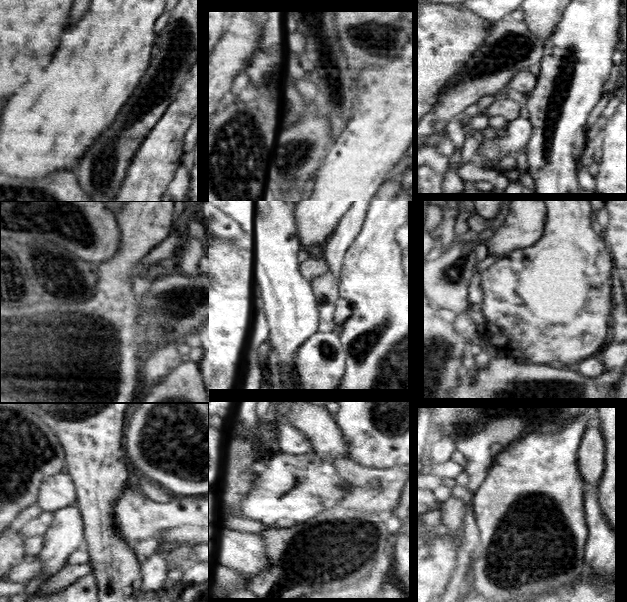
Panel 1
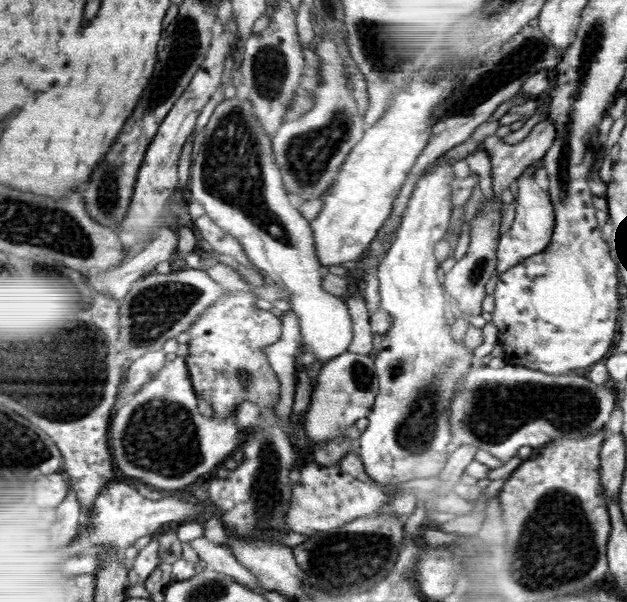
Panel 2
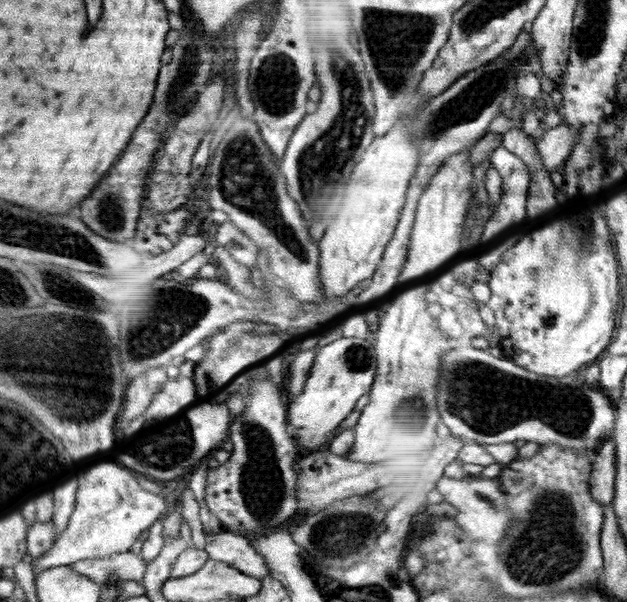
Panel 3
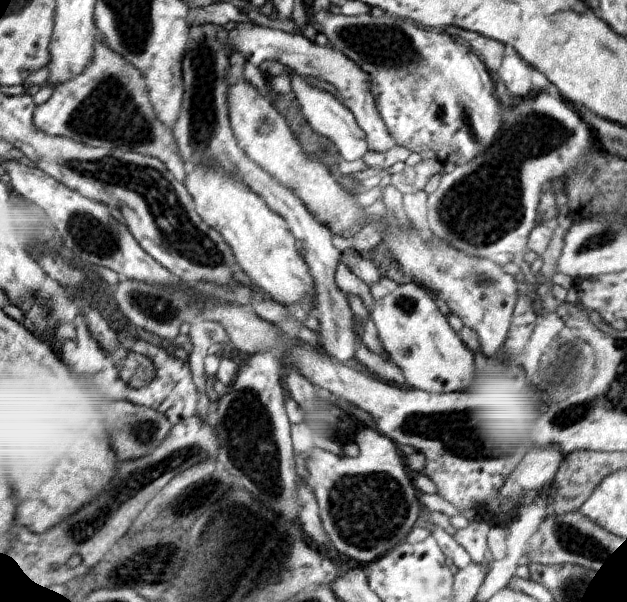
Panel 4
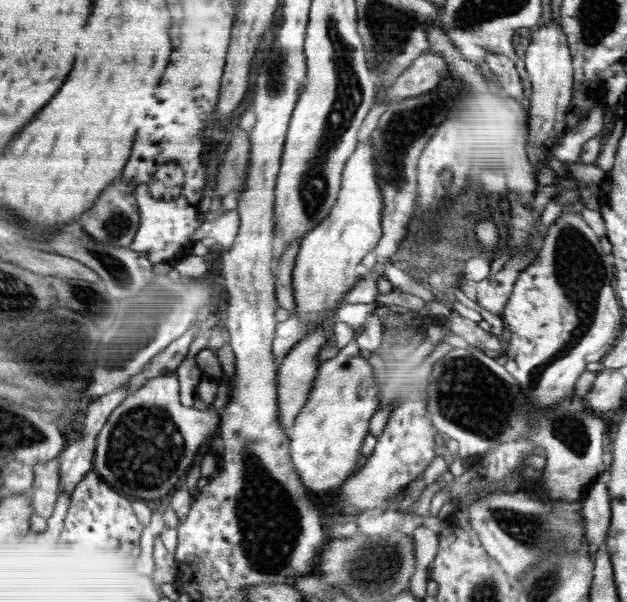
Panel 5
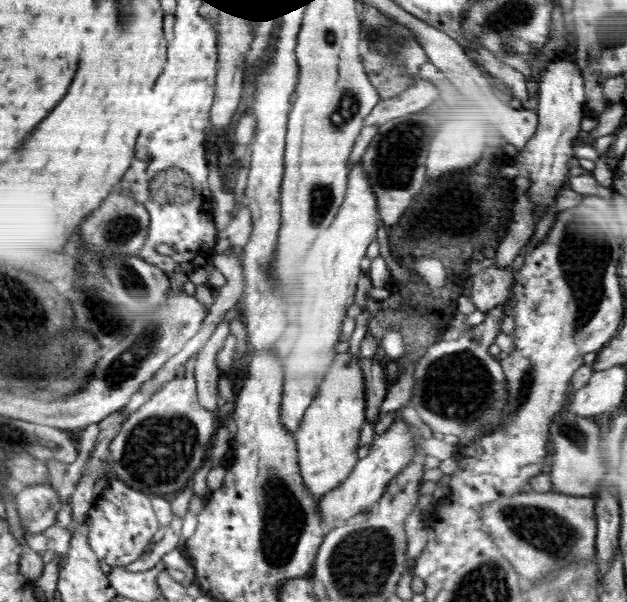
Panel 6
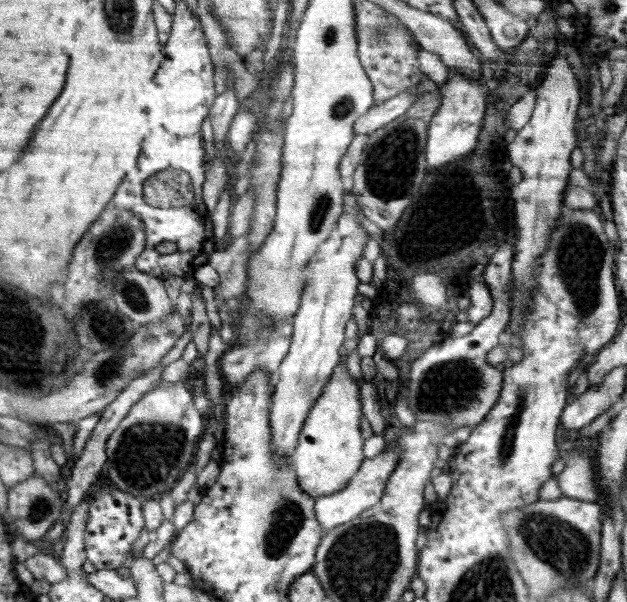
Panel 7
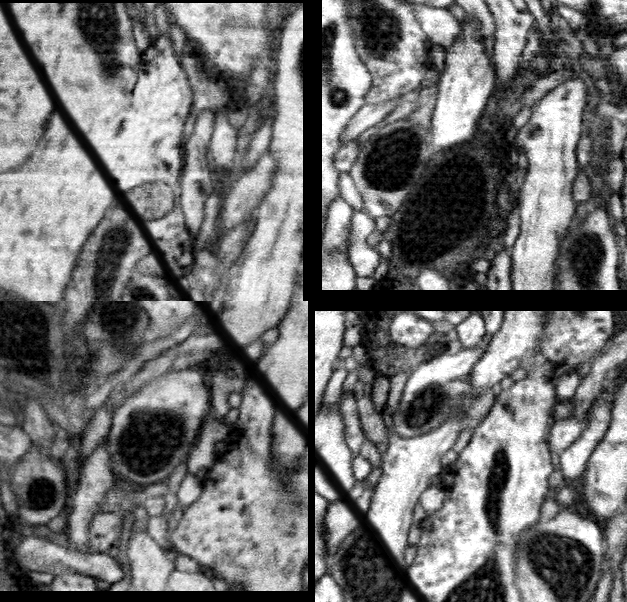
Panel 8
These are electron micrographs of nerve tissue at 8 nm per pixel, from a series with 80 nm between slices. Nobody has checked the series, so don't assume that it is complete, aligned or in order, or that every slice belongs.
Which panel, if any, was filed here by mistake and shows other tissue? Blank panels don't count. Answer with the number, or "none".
none

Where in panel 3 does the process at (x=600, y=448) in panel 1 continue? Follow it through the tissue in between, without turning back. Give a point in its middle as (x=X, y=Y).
(x=605, y=458)

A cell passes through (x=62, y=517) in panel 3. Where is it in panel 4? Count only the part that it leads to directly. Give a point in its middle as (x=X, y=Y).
(x=353, y=588)

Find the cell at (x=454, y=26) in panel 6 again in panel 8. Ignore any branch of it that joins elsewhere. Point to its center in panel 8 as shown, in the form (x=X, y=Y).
(x=396, y=53)

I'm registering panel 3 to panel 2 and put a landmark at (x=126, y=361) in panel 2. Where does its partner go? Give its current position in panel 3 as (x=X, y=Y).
(x=132, y=363)

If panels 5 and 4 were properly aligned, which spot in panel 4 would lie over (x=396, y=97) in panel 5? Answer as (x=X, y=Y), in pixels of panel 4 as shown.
(x=173, y=136)

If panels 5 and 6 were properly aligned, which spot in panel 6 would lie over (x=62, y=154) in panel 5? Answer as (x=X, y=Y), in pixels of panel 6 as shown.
(x=66, y=149)

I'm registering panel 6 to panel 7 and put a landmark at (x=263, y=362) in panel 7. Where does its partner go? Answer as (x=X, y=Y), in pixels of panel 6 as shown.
(x=268, y=359)

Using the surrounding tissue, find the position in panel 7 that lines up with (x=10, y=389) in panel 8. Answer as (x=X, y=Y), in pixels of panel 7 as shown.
(x=11, y=404)

